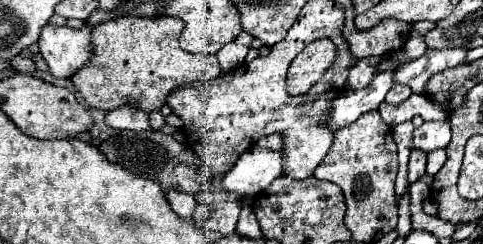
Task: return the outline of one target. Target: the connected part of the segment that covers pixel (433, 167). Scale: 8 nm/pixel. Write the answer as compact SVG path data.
M444 149L432 151L427 155L426 173L434 176L442 168L446 161L446 152Z

